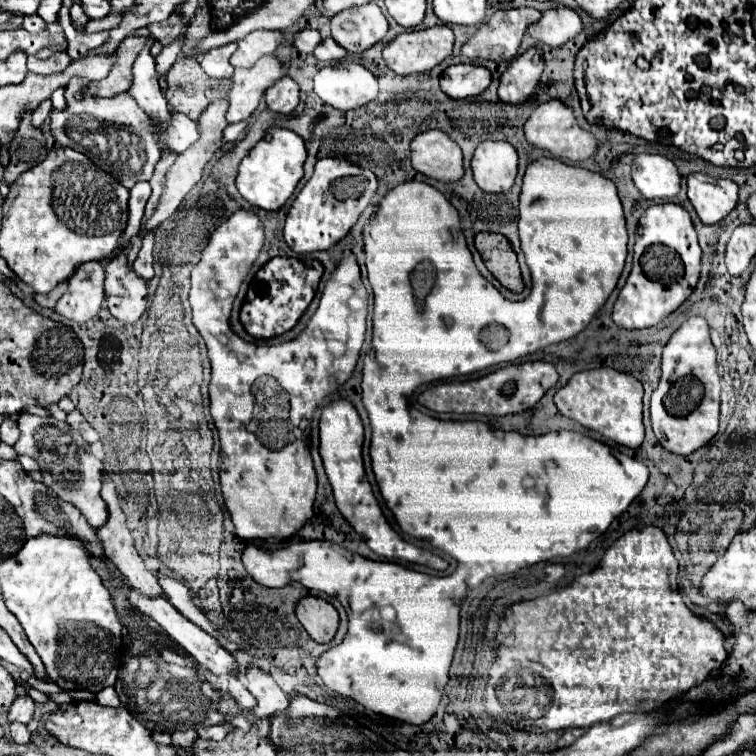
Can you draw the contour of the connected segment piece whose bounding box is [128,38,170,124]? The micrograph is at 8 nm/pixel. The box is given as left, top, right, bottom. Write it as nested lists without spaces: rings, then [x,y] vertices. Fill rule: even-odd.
[[[148,38],[146,48],[140,52],[140,56],[134,62],[134,70],[132,70],[134,82],[128,94],[132,94],[132,98],[140,104],[140,108],[148,116],[154,116],[154,120],[162,120],[162,124],[166,124],[166,116],[170,116],[170,108],[156,74],[154,58],[150,56],[150,46],[152,40]]]

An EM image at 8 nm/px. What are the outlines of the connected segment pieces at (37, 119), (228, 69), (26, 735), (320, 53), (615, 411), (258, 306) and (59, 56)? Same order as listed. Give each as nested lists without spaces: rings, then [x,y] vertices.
[[[44,100],[44,102],[34,110],[34,114],[32,114],[32,124],[34,124],[34,126],[40,126],[40,124],[48,118],[50,110],[52,110],[52,102],[50,102],[50,100]]]
[[[224,44],[224,46],[218,46],[218,48],[202,54],[202,58],[200,58],[202,70],[208,76],[218,78],[218,80],[232,78],[234,66],[230,64],[230,56],[234,54],[234,50],[236,50],[236,44]]]
[[[10,724],[10,738],[18,744],[28,744],[30,742],[30,730],[26,724]]]
[[[324,38],[324,42],[314,50],[314,56],[316,60],[322,60],[322,62],[338,62],[342,58],[346,58],[346,50],[342,46],[336,44],[336,40],[332,38]]]
[[[596,368],[574,374],[564,388],[554,396],[560,414],[576,420],[584,428],[590,428],[616,444],[636,450],[644,440],[642,424],[642,384],[624,372],[612,368]]]
[[[272,258],[254,276],[246,302],[240,310],[240,322],[254,338],[276,338],[296,326],[308,304],[312,302],[318,282],[322,278],[322,264],[314,258]]]
[[[66,50],[54,52],[48,58],[38,58],[38,56],[28,56],[28,70],[36,72],[36,74],[52,74],[52,72],[62,72],[62,68],[66,68],[70,64],[70,56]]]

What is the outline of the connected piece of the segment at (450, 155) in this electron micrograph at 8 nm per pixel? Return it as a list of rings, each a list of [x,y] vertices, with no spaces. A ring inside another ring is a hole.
[[[428,130],[412,140],[412,166],[438,182],[458,182],[464,176],[460,146],[440,130]]]

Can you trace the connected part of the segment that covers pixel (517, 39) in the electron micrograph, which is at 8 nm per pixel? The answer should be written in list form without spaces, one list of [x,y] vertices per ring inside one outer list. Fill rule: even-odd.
[[[516,8],[506,12],[498,10],[490,22],[482,24],[462,46],[462,54],[470,58],[470,62],[510,62],[518,54],[528,26],[538,22],[538,18],[542,18],[542,14],[534,8]]]

